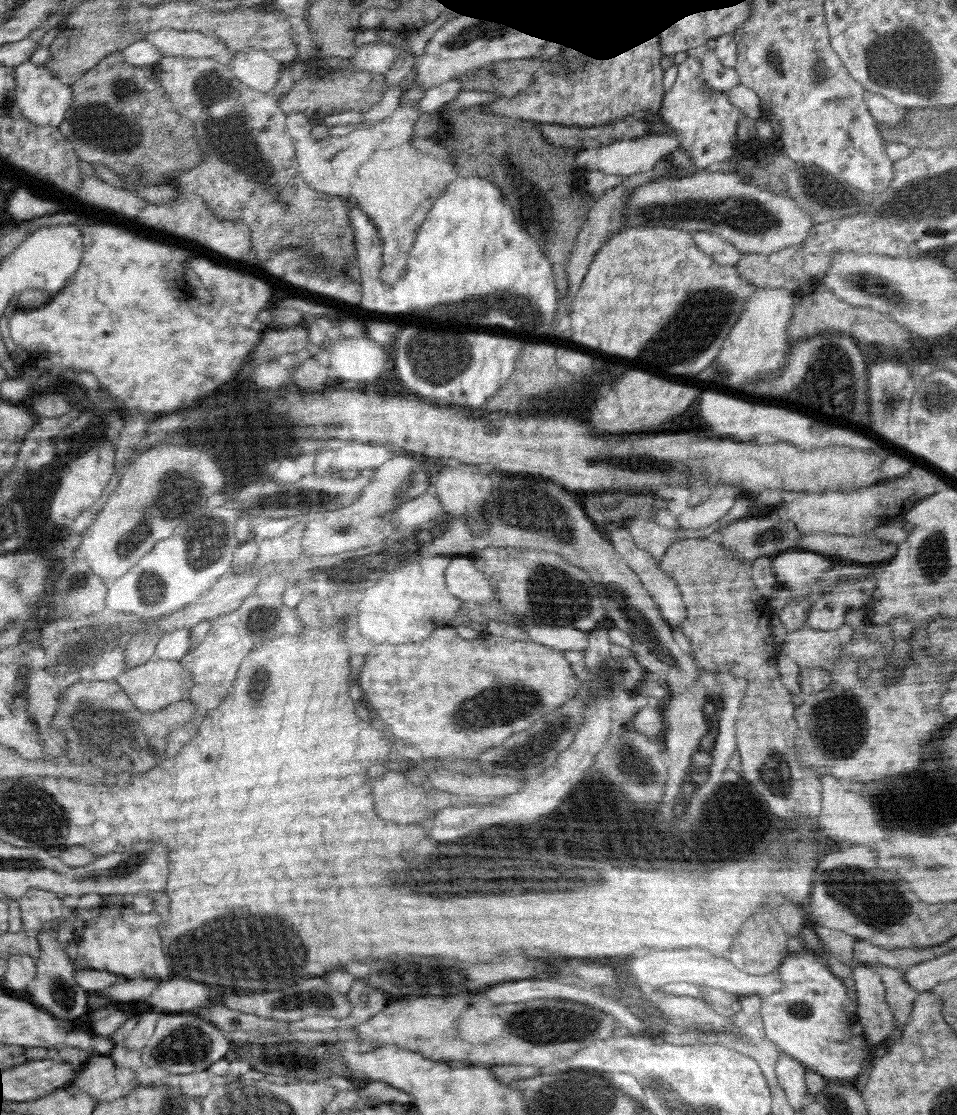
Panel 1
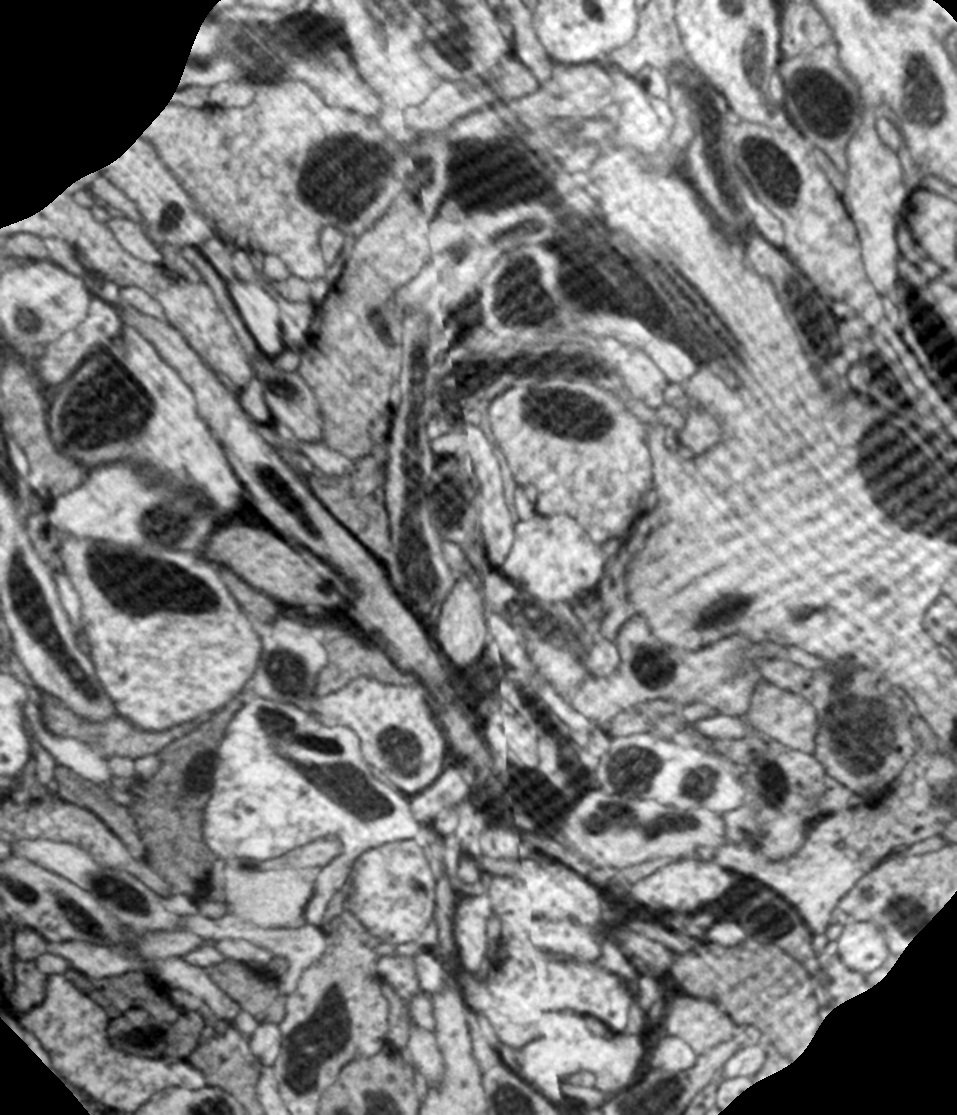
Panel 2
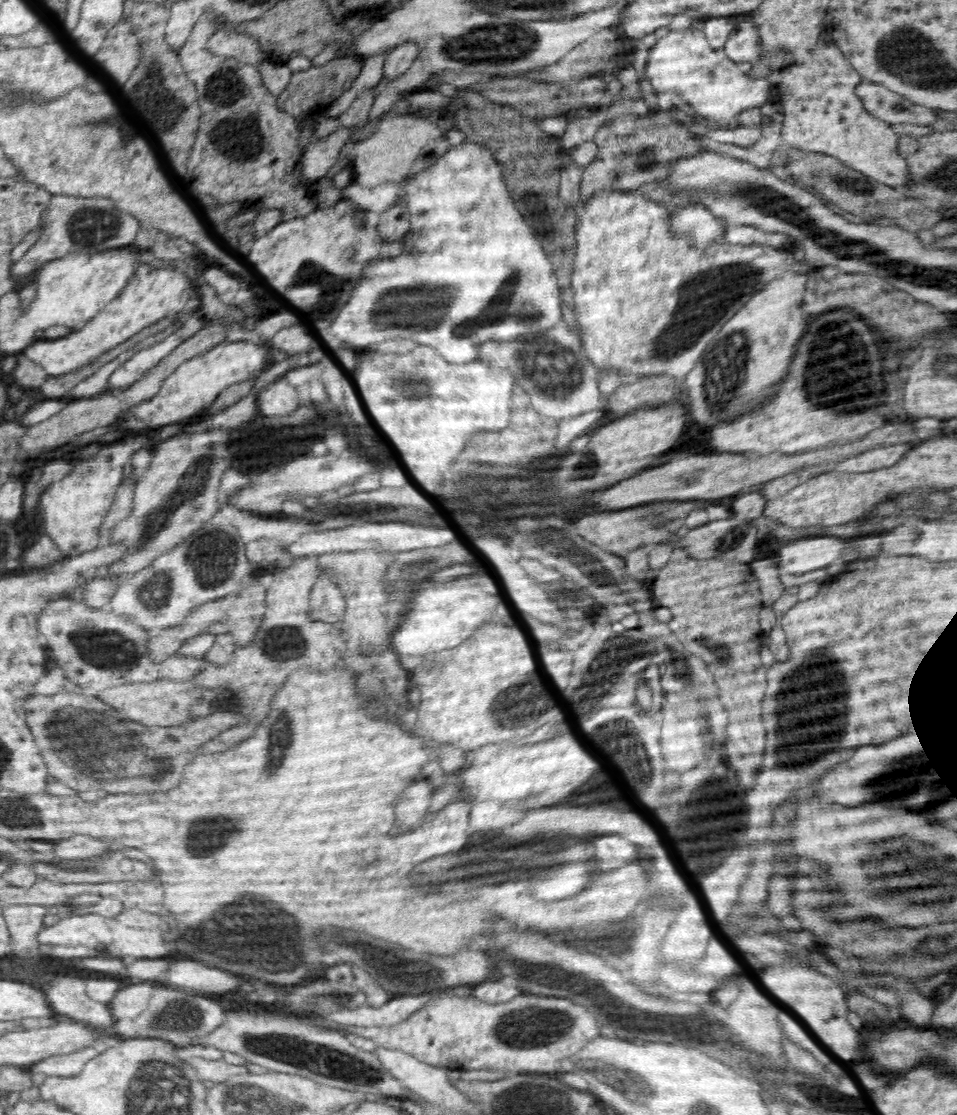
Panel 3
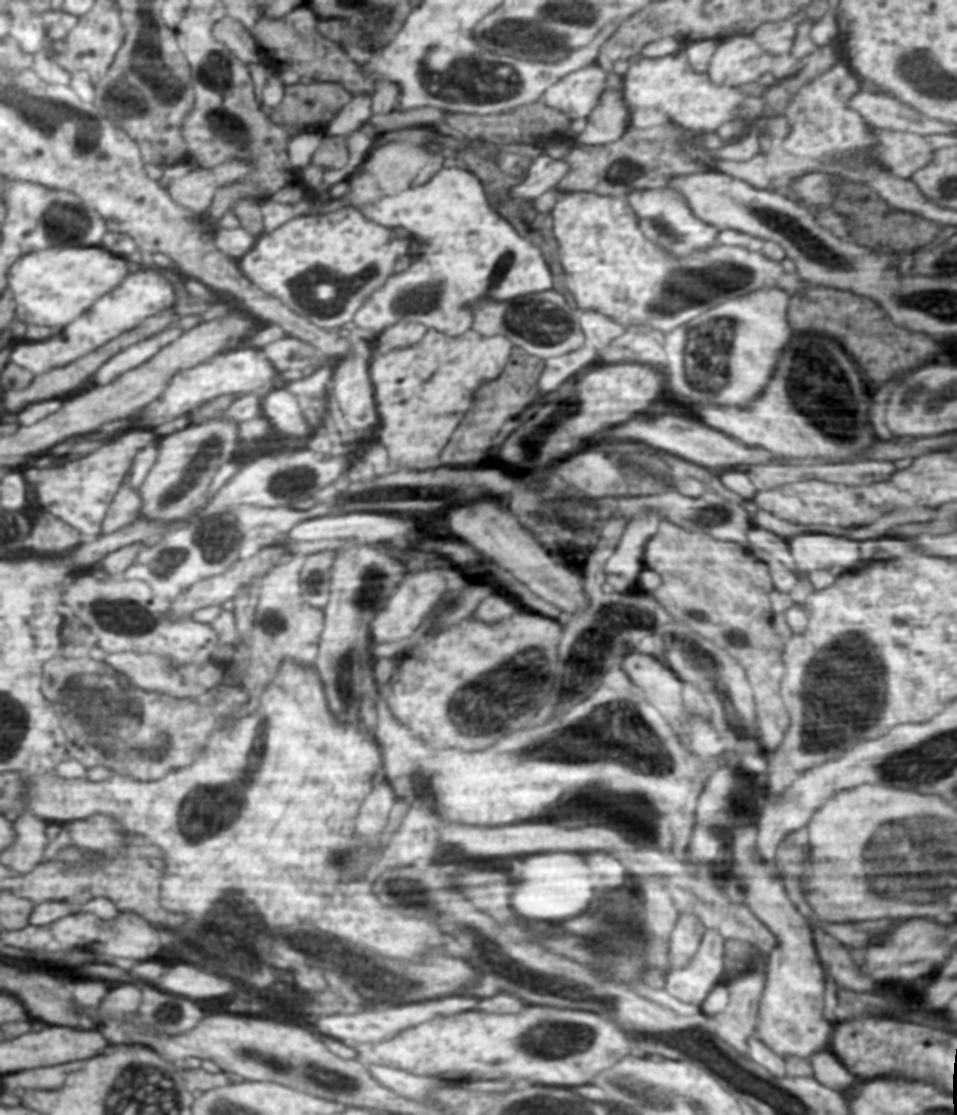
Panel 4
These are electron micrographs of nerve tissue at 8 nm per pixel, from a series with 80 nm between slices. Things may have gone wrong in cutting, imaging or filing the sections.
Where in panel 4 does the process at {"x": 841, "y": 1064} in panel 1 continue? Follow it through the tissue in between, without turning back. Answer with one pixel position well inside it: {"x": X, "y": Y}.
{"x": 790, "y": 1018}

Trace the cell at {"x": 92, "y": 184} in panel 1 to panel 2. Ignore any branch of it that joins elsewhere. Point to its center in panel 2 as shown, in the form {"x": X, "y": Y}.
{"x": 426, "y": 1055}

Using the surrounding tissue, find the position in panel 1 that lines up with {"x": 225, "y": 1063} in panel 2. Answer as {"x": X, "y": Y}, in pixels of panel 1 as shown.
{"x": 274, "y": 33}

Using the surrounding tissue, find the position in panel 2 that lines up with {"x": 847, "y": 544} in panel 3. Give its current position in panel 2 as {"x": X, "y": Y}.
{"x": 220, "y": 265}

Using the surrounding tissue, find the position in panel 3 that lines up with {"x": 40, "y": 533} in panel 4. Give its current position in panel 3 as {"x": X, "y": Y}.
{"x": 28, "y": 554}

